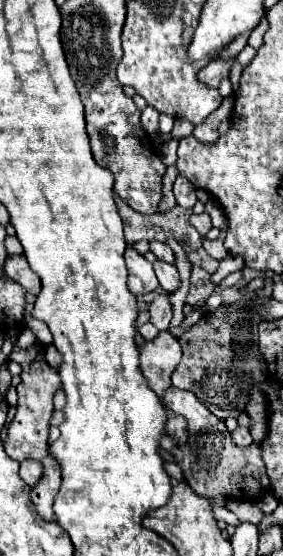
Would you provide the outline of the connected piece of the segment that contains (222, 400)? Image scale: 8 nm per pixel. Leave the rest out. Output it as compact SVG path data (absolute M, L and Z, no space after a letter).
M221 304L211 312L213 316L203 316L179 338L183 358L173 372L173 386L193 392L219 420L239 418L249 404L251 390L267 380L267 362L257 346L257 326L261 318L249 310L225 316L225 306L229 304Z

